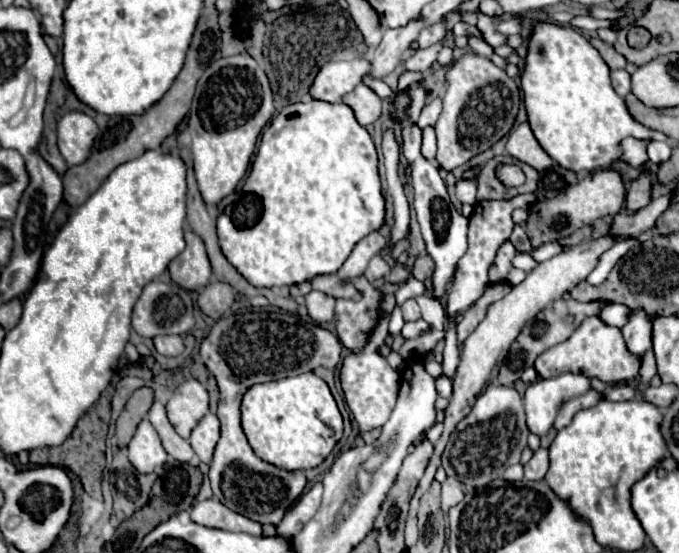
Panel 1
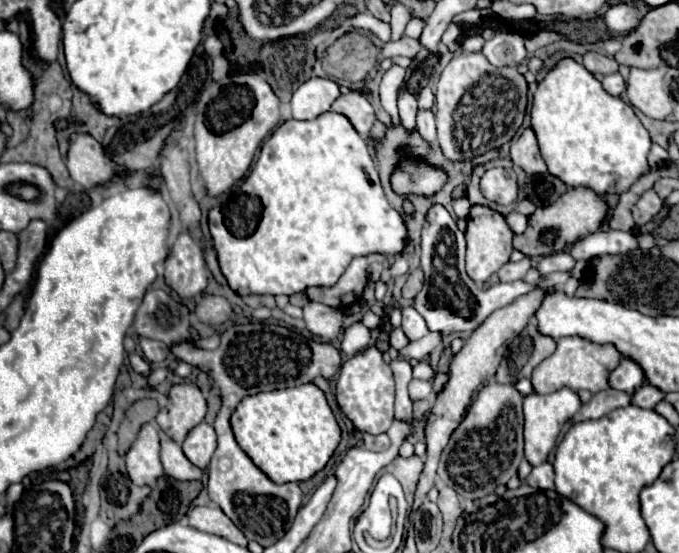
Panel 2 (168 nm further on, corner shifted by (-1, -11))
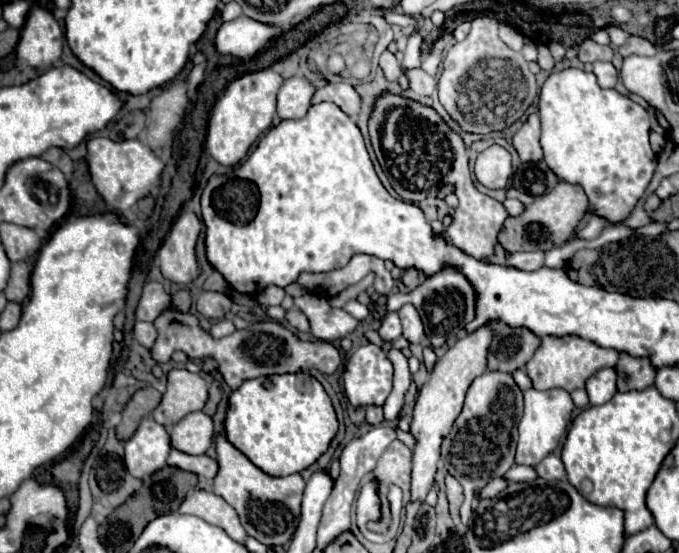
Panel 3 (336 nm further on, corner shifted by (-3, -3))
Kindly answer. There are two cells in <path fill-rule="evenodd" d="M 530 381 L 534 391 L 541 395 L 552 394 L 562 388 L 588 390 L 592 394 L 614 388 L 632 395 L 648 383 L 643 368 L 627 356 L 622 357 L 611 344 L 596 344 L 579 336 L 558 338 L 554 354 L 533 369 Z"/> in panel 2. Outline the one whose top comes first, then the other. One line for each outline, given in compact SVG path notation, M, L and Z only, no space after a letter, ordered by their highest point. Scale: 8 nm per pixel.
M567 336L556 340L556 350L532 372L532 388L537 394L552 394L562 388L588 390L592 394L610 389L608 375L619 366L622 355L611 344L596 344L579 336Z
M624 356L620 360L619 366L608 375L608 383L610 383L610 388L622 390L622 392L632 395L648 381L644 376L643 368L634 360L627 359L627 356Z

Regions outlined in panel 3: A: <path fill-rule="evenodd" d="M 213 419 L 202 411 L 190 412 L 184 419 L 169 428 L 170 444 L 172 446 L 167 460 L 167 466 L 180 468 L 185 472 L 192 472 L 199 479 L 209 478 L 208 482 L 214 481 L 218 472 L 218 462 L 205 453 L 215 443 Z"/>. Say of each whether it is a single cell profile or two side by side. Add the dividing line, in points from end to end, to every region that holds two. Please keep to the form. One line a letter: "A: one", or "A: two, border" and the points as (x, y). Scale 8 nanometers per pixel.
A: two, border (172, 447), (185, 453), (204, 454)

